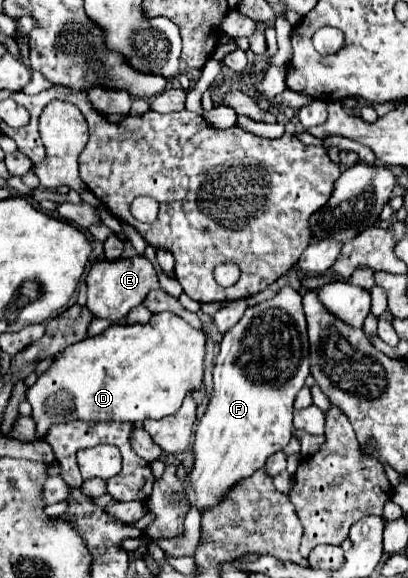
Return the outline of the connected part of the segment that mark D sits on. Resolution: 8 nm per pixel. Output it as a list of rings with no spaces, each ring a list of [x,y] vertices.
[[[157,313],[151,317],[149,323],[145,325],[129,325],[129,323],[115,323],[111,325],[109,329],[105,329],[103,333],[95,335],[95,337],[87,337],[79,343],[73,343],[69,347],[65,347],[49,365],[49,369],[45,373],[39,375],[37,383],[33,387],[29,387],[27,391],[27,401],[31,403],[33,407],[33,413],[31,417],[35,419],[37,423],[37,431],[39,435],[43,437],[53,425],[59,425],[59,423],[73,423],[73,421],[85,421],[85,423],[99,423],[99,421],[127,421],[127,423],[135,423],[135,421],[143,421],[145,417],[147,419],[161,419],[161,417],[167,417],[167,415],[173,415],[181,403],[183,403],[183,397],[187,391],[193,391],[201,385],[201,379],[203,379],[203,357],[205,357],[205,333],[203,331],[197,331],[193,329],[189,323],[185,323],[181,317],[173,315],[173,313]]]

